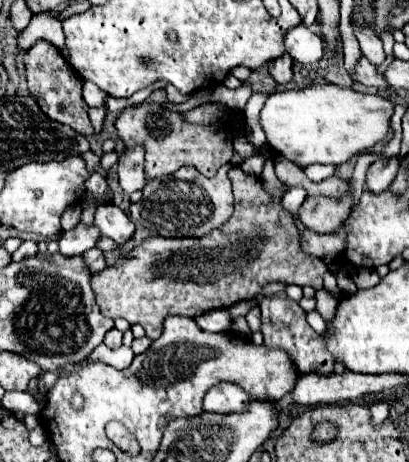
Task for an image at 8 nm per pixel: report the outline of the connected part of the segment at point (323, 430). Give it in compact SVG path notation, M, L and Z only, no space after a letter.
M322 422L316 426L316 432L314 432L314 438L318 442L326 442L326 440L332 440L336 434L336 426L334 424L328 424L328 422Z

